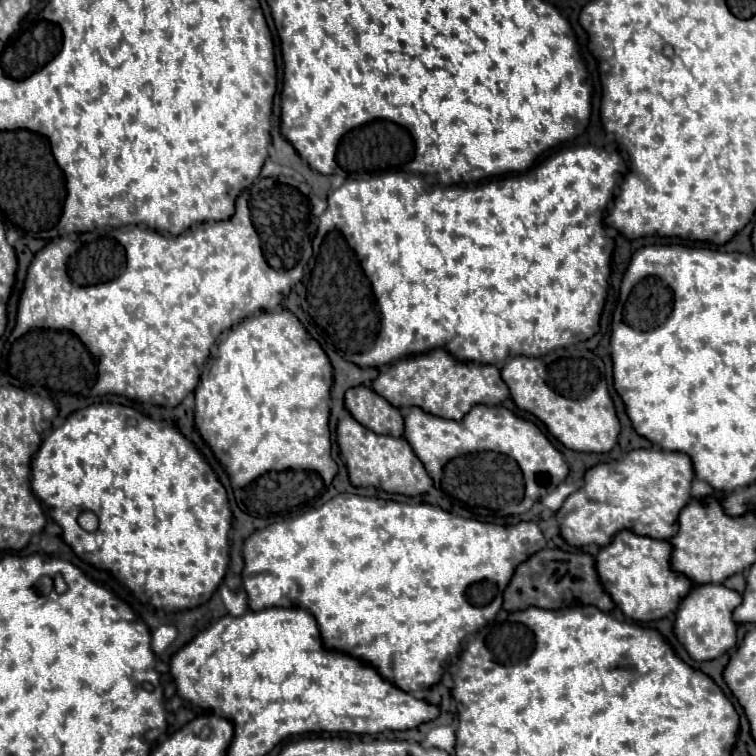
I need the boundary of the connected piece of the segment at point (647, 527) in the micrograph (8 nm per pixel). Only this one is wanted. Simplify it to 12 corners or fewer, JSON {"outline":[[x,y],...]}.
{"outline":[[635,449],[585,471],[557,511],[571,547],[669,539],[691,459]]}

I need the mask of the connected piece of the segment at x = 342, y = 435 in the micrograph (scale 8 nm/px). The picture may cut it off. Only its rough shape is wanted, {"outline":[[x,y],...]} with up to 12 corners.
{"outline":[[345,415],[337,443],[355,487],[417,497],[431,477],[405,439]]}

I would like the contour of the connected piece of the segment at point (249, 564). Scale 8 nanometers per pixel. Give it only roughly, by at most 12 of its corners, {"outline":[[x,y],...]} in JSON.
{"outline":[[343,493],[243,543],[247,607],[409,695],[537,521]]}

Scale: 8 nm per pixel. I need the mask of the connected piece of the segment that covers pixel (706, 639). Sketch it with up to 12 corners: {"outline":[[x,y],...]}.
{"outline":[[697,585],[679,601],[673,633],[693,661],[735,645],[741,595]]}

